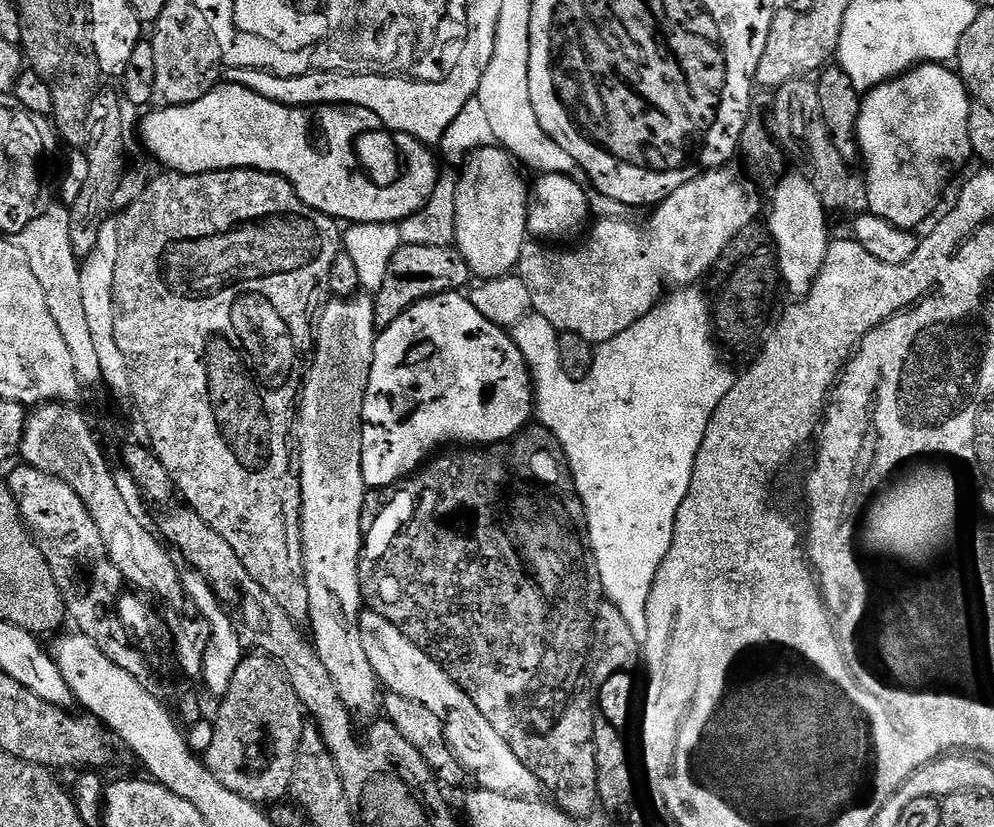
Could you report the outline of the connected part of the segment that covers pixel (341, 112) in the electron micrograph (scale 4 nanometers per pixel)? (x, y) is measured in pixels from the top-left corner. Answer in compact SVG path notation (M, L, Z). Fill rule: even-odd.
M221 83L212 88L210 94L198 98L193 104L177 108L156 108L143 117L138 136L149 148L151 155L165 169L183 172L185 176L197 176L203 172L224 172L227 168L253 168L259 172L272 172L288 180L292 188L314 210L332 217L337 222L353 224L400 224L427 206L434 193L438 165L432 157L433 149L418 142L410 134L395 133L396 152L392 148L380 148L375 152L368 148L364 156L372 160L377 156L380 165L367 168L362 157L356 153L356 140L372 136L381 131L378 114L370 110L353 108L342 104L331 106L305 106L289 108L270 98L262 98L254 90L240 84Z

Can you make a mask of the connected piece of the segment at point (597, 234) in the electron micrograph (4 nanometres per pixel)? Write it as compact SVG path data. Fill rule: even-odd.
M727 167L718 168L701 172L690 182L686 182L686 186L682 186L678 190L674 190L665 200L655 205L652 217L648 220L645 228L639 228L636 224L631 224L625 218L600 218L595 222L592 233L588 236L588 241L581 248L576 248L573 252L563 252L563 247L549 246L544 242L526 242L522 246L522 254L518 265L518 275L522 282L526 282L526 290L530 290L530 302L532 303L532 312L540 315L550 327L556 328L557 333L569 332L570 334L578 334L582 338L586 338L592 345L599 346L604 344L610 338L618 338L618 334L622 334L622 330L630 330L630 326L634 326L634 322L638 322L638 318L646 318L646 314L650 314L650 310L655 308L666 295L664 287L667 284L676 284L672 286L692 286L697 283L696 279L711 266L712 263L719 261L724 255L726 246L730 242L730 238L734 238L734 234L738 234L738 230L742 230L746 226L750 226L757 219L756 216L760 212L760 200L735 176L734 173L728 172Z

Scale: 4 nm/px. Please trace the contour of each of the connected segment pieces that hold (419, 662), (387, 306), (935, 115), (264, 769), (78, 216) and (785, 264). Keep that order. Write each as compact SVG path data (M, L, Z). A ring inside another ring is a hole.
M371 610L360 613L360 633L362 646L366 649L366 658L370 658L370 666L374 666L374 674L381 685L385 684L388 692L398 694L402 698L410 698L410 702L422 702L422 706L429 708L444 724L444 733L448 745L462 762L462 766L470 773L473 781L477 780L479 787L485 792L500 792L504 796L518 796L521 798L536 798L541 795L542 785L531 770L520 761L518 754L510 750L510 746L486 722L486 717L478 706L464 691L398 626L394 626L382 614Z
M401 243L400 248L390 258L390 270L386 270L386 278L382 281L382 290L374 293L376 305L376 326L383 330L388 328L410 306L422 302L431 296L443 292L460 292L469 287L468 280L473 279L466 258L456 251L455 247L420 246Z
M940 62L917 64L895 80L885 80L861 99L856 137L860 139L862 165L868 171L866 208L868 204L867 211L871 215L890 222L895 228L919 229L919 224L935 210L944 192L944 183L967 160L973 159L970 146L972 105L964 81L951 67Z
M263 654L245 655L238 670L234 670L234 678L230 678L230 690L219 704L220 713L214 716L214 740L208 752L202 756L210 774L214 774L214 778L218 778L218 782L222 782L226 790L234 790L234 794L255 804L272 806L283 801L289 795L292 786L298 746L302 742L302 734L306 727L306 713L280 663Z
M107 90L96 93L96 97L88 107L86 118L86 138L88 143L82 149L83 155L89 162L89 173L86 186L72 207L68 208L70 214L70 246L74 246L77 260L84 262L92 251L98 246L98 234L104 224L109 223L110 214L114 209L112 199L118 194L118 186L122 186L122 178L130 167L130 160L124 157L126 145L124 131L122 130L122 100Z
M792 172L777 182L776 189L772 192L772 213L766 219L771 243L772 240L776 243L774 260L778 265L778 276L783 287L784 284L788 287L789 294L796 296L792 298L803 298L812 289L812 283L816 281L816 276L824 265L830 243L829 213L818 198L811 179L801 172Z

